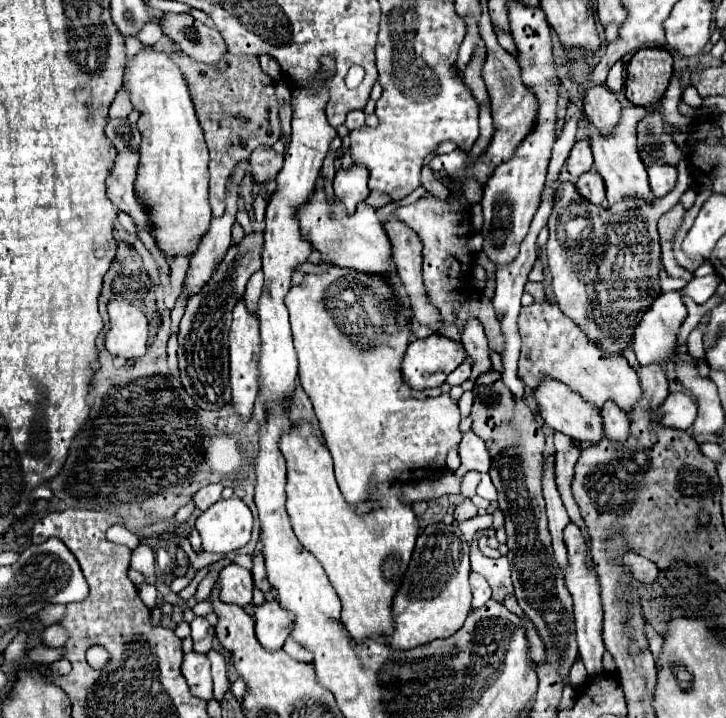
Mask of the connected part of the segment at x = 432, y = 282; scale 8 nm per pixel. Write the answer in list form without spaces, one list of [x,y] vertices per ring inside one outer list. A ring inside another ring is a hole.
[[[426,191],[426,195],[420,197],[416,203],[412,203],[408,207],[398,207],[394,213],[406,225],[410,225],[422,239],[424,287],[426,287],[428,301],[438,309],[442,321],[458,327],[462,333],[470,319],[478,319],[486,331],[490,351],[502,353],[504,351],[504,333],[500,329],[500,321],[496,319],[492,299],[484,297],[482,291],[474,291],[472,279],[468,283],[468,277],[470,277],[472,265],[474,265],[472,251],[468,249],[468,241],[472,237],[470,211],[466,207],[462,207],[458,203],[458,199],[452,195],[444,201],[440,201],[432,193]],[[468,293],[472,293],[472,295],[468,295]]]

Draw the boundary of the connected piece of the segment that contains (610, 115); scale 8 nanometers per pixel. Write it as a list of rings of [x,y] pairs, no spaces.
[[[592,87],[586,93],[584,113],[592,125],[602,133],[610,135],[620,119],[620,101],[608,87]]]

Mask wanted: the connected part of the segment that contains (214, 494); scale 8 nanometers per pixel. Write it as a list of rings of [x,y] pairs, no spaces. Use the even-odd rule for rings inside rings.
[[[206,485],[206,487],[202,487],[202,489],[194,495],[196,509],[198,509],[198,511],[206,511],[210,505],[214,505],[214,503],[220,499],[222,489],[224,489],[222,485]]]

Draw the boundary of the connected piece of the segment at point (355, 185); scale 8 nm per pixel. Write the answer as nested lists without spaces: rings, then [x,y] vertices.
[[[354,163],[352,167],[348,169],[338,169],[336,171],[336,177],[334,177],[334,195],[336,199],[340,199],[348,213],[354,213],[356,205],[366,199],[370,195],[370,189],[368,189],[368,169],[360,163]]]

